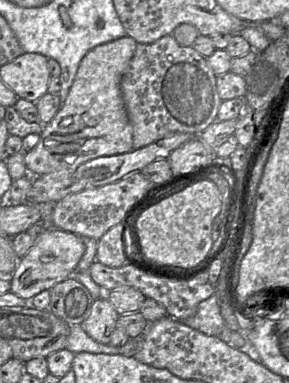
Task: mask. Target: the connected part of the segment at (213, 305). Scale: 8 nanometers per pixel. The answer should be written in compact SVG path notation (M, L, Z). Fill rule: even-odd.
M215 294L198 305L197 312L193 317L178 321L205 335L215 337L219 337L220 333L228 328Z

